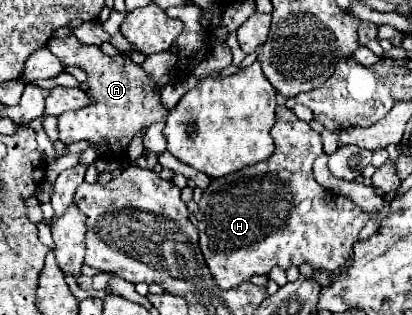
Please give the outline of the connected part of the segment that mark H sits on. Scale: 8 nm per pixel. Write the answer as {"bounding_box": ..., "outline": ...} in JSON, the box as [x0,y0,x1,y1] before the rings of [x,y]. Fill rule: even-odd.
{"bounding_box":[196,105,368,289],"outline":[[[286,105],[284,107],[278,107],[276,109],[276,123],[272,127],[272,137],[276,141],[276,149],[274,149],[274,155],[268,157],[266,161],[260,161],[256,165],[250,165],[250,167],[244,167],[236,173],[230,173],[230,175],[224,175],[224,177],[216,177],[216,179],[210,179],[210,185],[204,189],[202,193],[202,199],[200,199],[200,211],[196,215],[196,229],[198,229],[198,235],[200,235],[200,249],[204,253],[204,259],[210,267],[210,273],[212,277],[216,279],[216,283],[222,287],[222,289],[232,289],[232,287],[238,287],[242,281],[250,281],[252,275],[268,275],[272,267],[282,267],[282,269],[288,269],[288,267],[300,267],[302,263],[308,263],[314,271],[326,271],[330,277],[334,273],[344,273],[348,269],[348,263],[352,261],[352,245],[358,241],[358,233],[360,229],[366,225],[368,221],[368,213],[364,213],[352,199],[344,197],[344,195],[334,195],[334,193],[328,193],[322,185],[318,185],[314,181],[314,175],[312,175],[312,163],[318,155],[322,155],[322,139],[320,135],[306,123],[306,121],[300,121],[296,117],[296,113],[292,109],[288,109]]]}

